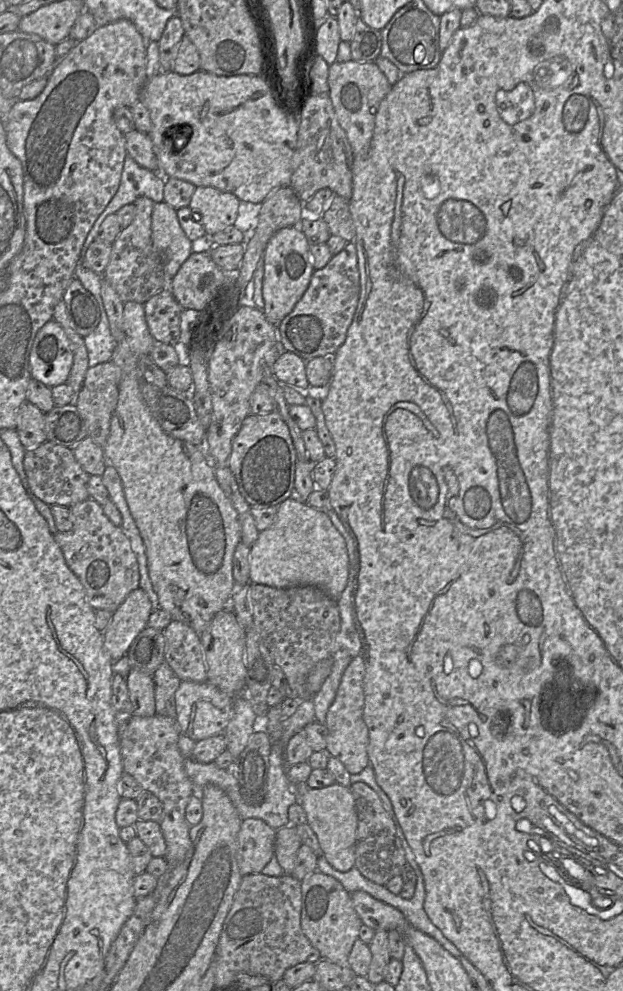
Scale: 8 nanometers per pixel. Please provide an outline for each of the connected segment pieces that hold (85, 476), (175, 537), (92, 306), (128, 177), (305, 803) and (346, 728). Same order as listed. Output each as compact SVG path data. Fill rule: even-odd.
M47 440L34 450L25 451L23 464L32 492L49 506L70 507L89 498L87 483L90 475L77 462L73 450Z
M135 301L125 302L123 323L125 338L117 343L111 359L121 369L121 379L117 406L103 447L106 466L112 465L121 478L127 505L145 545L149 577L158 596L159 607L168 612L172 620L191 627L199 636L216 613L231 608L234 587L232 560L241 541L241 528L237 512L214 477L214 465L204 447L166 434L143 400L140 385L144 380L138 359L149 354L154 344L146 323L144 305Z
M76 278L70 281L63 294L74 330L83 338L94 331L100 321L100 310L93 294Z
M126 152L117 192L89 231L81 249L81 258L96 239L99 228L108 215L116 213L127 204L132 204L141 196L145 196L155 203L162 202L164 185L165 178L162 175L143 168Z
M338 783L319 789L309 788L306 784L295 785L299 787L297 790L298 802L296 803L300 803L303 807L307 824L315 833L324 857L335 870L340 872L349 871L355 865L355 843L358 825L356 806L350 788Z
M361 655L354 657L343 672L336 696L328 709L324 726L327 729L325 752L337 758L350 774L359 774L369 765L368 728L364 722L365 665Z

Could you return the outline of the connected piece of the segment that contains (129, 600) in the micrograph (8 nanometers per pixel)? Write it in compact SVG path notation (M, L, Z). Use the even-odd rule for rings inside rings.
M138 587L113 612L103 632L104 648L113 662L127 655L134 639L147 627L152 611L147 593Z

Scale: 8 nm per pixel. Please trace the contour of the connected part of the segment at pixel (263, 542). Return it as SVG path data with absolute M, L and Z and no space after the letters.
M289 497L277 506L273 524L259 532L249 548L248 562L250 584L276 589L315 587L337 603L347 586L351 557L324 510Z

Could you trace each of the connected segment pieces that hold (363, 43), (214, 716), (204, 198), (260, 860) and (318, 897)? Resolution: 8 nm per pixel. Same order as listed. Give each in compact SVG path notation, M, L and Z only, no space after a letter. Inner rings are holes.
M359 17L355 22L353 39L349 43L352 60L365 63L375 61L382 47L381 30L369 27Z
M182 681L175 692L176 720L181 735L198 742L223 734L232 713L233 697L205 681L202 683Z
M199 186L195 188L189 208L198 212L206 235L212 236L233 226L240 202L230 192Z
M261 819L242 820L236 838L236 861L242 876L259 874L275 853L276 831Z
M315 870L301 881L302 906L300 923L304 935L327 959L342 967L348 967L348 956L353 944L359 939L362 921L356 913L350 893L330 875Z

